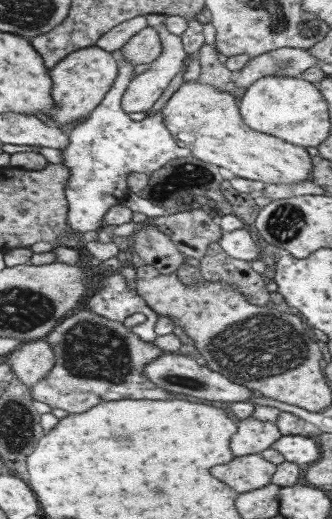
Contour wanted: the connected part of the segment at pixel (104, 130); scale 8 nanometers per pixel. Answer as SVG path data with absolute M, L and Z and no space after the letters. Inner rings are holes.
M119 51L113 52L117 64L117 76L111 87L101 98L101 102L91 111L88 118L76 125L67 133L69 144L61 149L63 162L69 169L70 177L65 182L64 194L67 202L67 227L70 236L66 233L58 235L54 243L39 241L28 249L31 253L45 253L65 246L76 248L84 233L97 231L103 223L103 215L113 205L123 204L128 189L126 176L129 173L143 173L150 175L164 164L175 158L177 144L169 136L161 121L161 112L142 121L131 121L120 107L120 98L124 93L128 81L133 77L133 64L129 64Z

